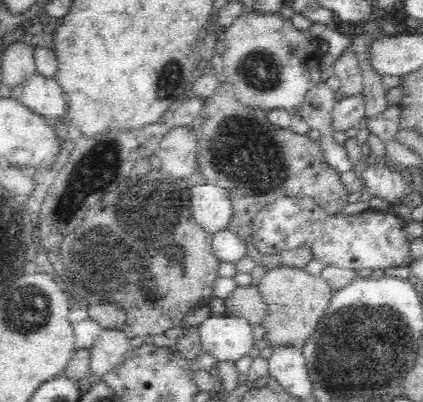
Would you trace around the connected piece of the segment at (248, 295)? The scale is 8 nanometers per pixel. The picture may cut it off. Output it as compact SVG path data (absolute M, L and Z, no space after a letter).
M238 286L229 297L224 299L227 316L241 316L256 327L261 325L268 315L268 305L264 302L257 286Z

